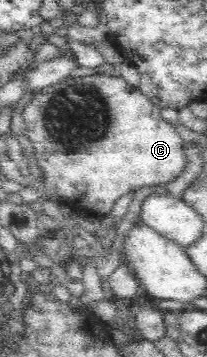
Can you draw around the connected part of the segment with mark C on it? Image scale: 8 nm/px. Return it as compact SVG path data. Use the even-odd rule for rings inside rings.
M111 73L93 76L82 76L82 78L62 78L61 81L55 82L53 85L46 86L40 93L34 95L24 112L22 112L24 118L24 126L26 126L25 133L33 146L33 153L36 159L36 166L40 168L42 172L42 178L38 179L38 184L42 186L42 194L40 198L44 201L50 201L52 203L57 202L62 206L68 206L74 211L75 217L85 215L88 217L92 214L99 214L101 218L110 215L114 204L126 196L126 194L132 194L136 190L142 190L142 188L148 188L148 186L163 186L168 182L172 182L174 178L181 176L186 168L186 155L184 153L184 141L178 131L176 130L175 123L168 123L164 120L160 114L160 110L155 108L146 96L144 96L140 89L129 85L120 76L114 76Z

